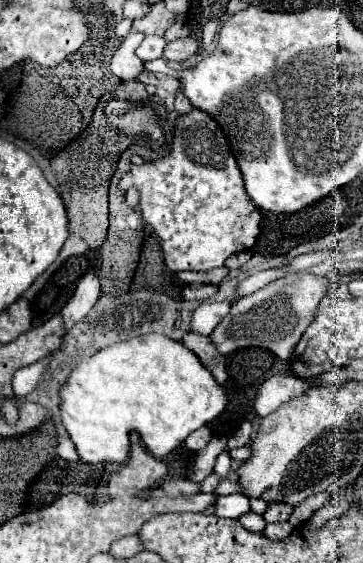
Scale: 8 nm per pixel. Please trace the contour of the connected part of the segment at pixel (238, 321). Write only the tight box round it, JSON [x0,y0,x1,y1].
[210,273,328,359]

